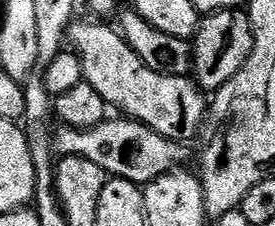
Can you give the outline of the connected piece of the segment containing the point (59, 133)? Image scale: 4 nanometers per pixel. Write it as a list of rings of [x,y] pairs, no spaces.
[[[108,118],[92,128],[68,128],[59,126],[54,129],[53,143],[60,157],[76,156],[101,166],[108,177],[128,180],[146,186],[166,172],[178,169],[187,160],[187,152],[178,140],[170,140],[130,118]]]

